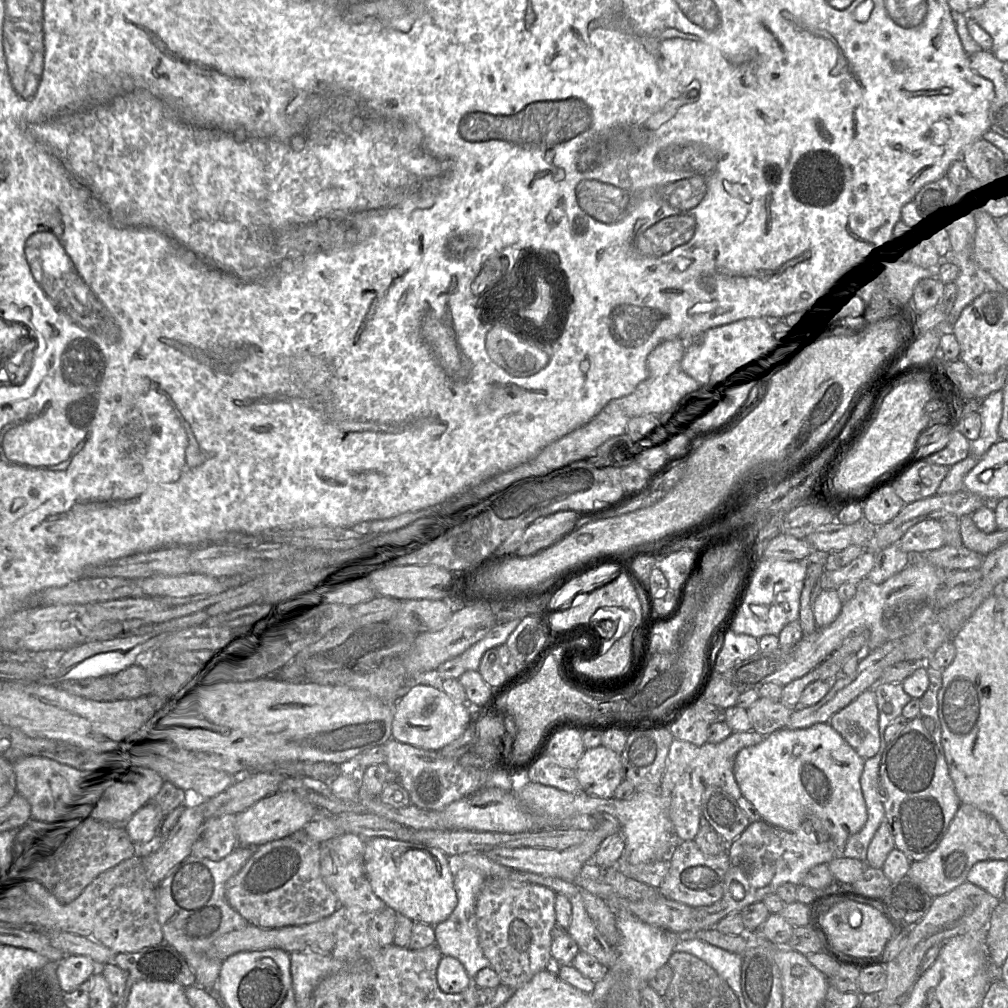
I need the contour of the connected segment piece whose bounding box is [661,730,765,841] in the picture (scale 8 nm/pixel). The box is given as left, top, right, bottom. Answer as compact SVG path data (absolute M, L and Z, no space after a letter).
M754 730L733 732L720 743L695 745L674 739L668 753L667 765L661 780L661 790L669 797L669 817L679 841L693 840L700 828L702 797L707 788L720 787L736 800L742 794L734 775L734 762L737 753L746 747L763 741L765 736Z

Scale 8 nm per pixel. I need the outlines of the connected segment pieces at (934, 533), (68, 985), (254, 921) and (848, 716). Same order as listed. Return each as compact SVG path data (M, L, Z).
M925 520L912 526L899 540L899 547L912 555L945 546L945 532L939 520Z
M65 956L55 967L59 984L65 993L72 992L98 971L98 966L86 956Z
M303 830L254 847L254 849L254 854L242 869L228 881L226 887L226 897L230 906L249 925L265 929L307 925L330 916L339 907L336 895L321 876L320 843L312 840Z
M869 689L829 720L845 741L863 759L873 757L880 747L879 713L876 694Z

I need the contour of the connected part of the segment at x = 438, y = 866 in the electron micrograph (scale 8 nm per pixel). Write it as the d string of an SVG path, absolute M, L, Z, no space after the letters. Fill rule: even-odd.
M387 837L366 839L364 867L373 892L386 907L415 923L434 927L446 920L457 905L449 857L437 848Z

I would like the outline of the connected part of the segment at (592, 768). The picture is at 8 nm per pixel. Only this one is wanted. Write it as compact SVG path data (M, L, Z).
M603 745L586 749L574 770L581 790L598 798L612 798L624 780L620 754Z

